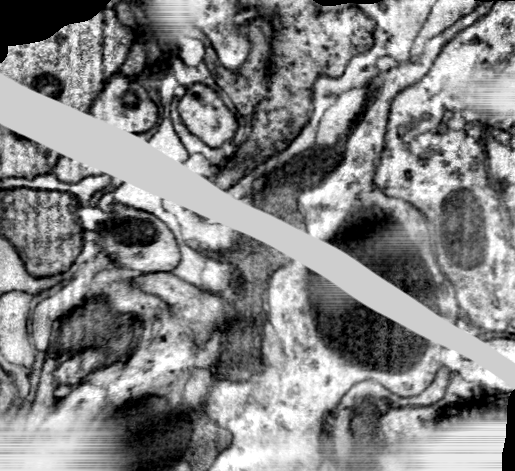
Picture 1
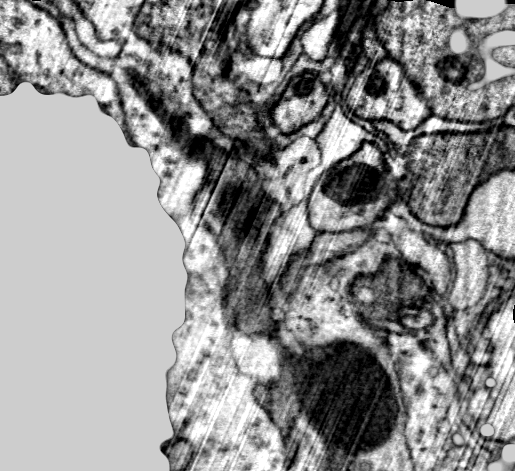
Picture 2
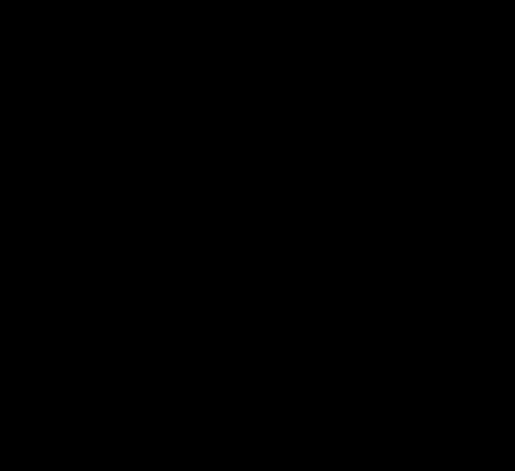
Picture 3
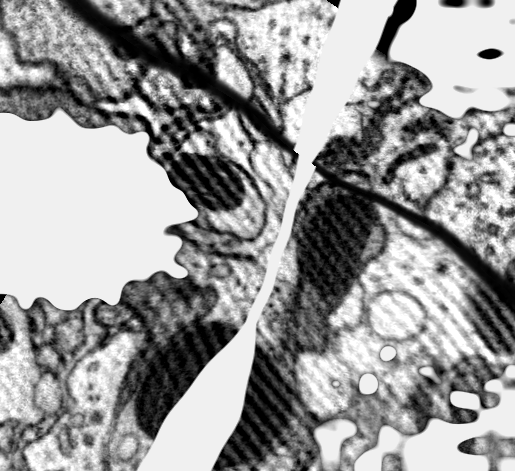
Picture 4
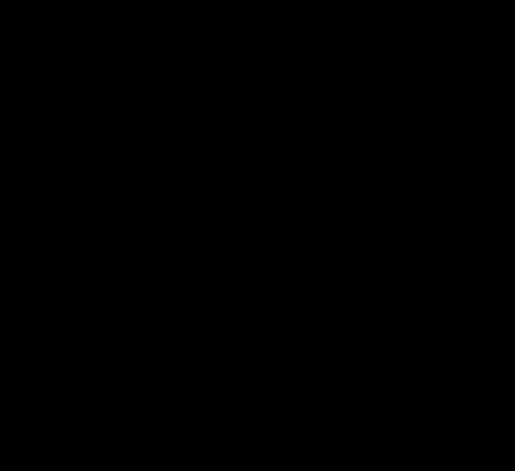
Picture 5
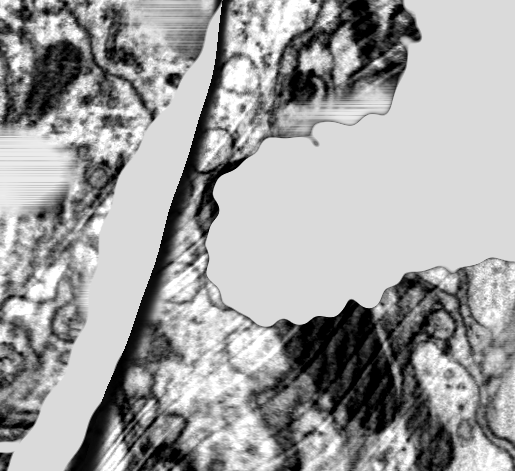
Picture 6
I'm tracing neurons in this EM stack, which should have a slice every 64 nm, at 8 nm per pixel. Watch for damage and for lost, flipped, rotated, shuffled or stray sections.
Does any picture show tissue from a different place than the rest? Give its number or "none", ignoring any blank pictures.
none

